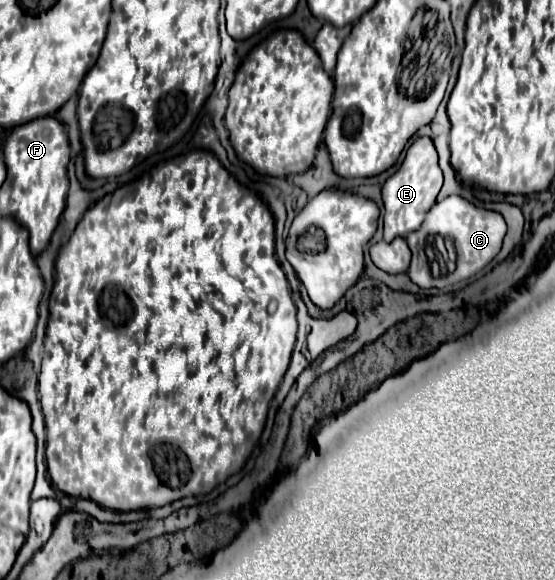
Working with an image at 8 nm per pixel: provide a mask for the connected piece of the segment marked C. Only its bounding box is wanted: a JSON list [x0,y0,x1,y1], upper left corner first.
[411,195,507,289]

